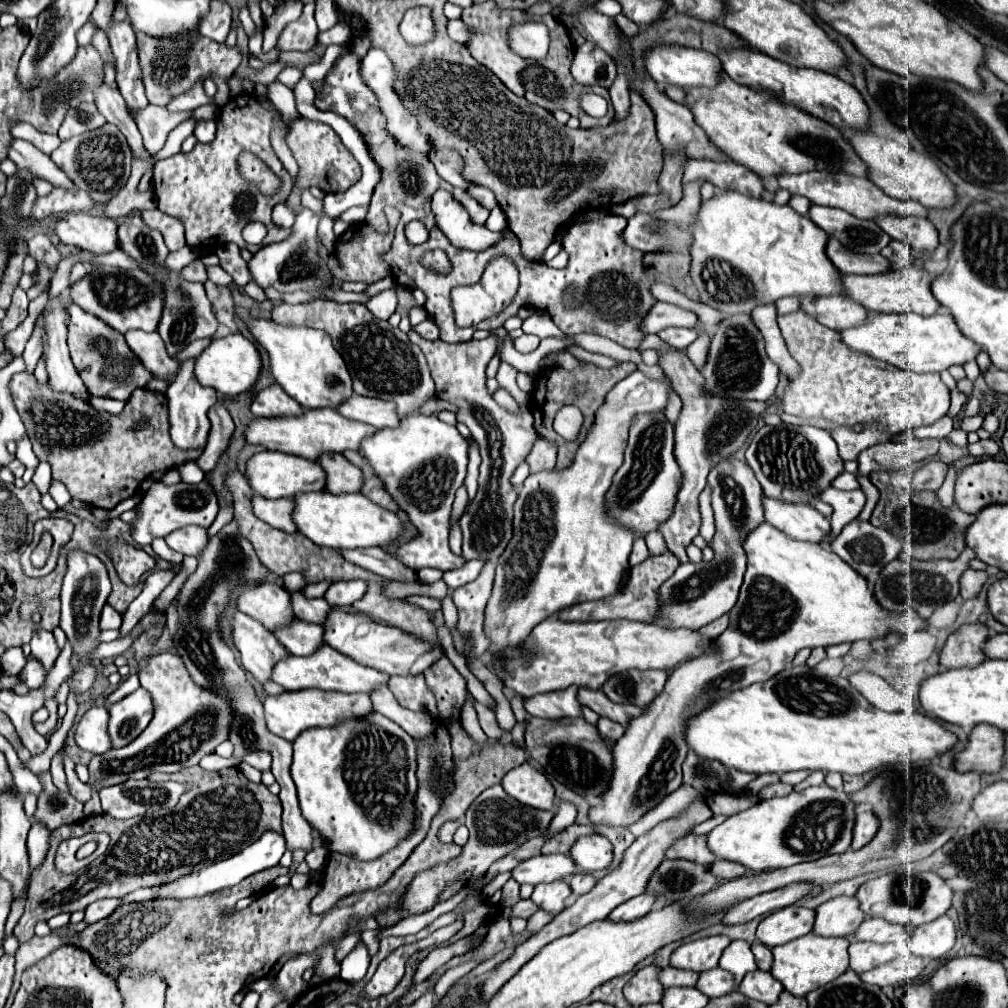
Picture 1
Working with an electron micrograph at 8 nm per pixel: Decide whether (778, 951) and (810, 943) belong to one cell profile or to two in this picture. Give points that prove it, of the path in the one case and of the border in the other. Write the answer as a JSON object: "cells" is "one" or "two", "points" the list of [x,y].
{"cells":"one","points":[[790,959]]}

